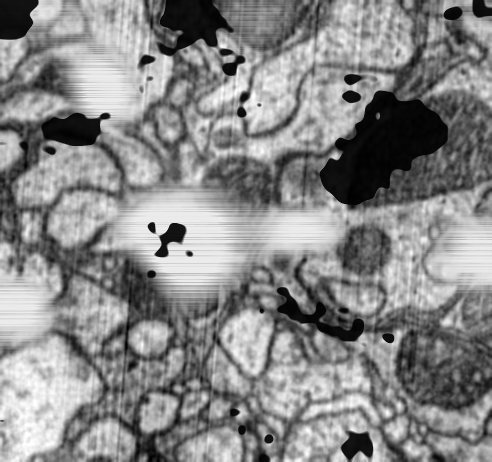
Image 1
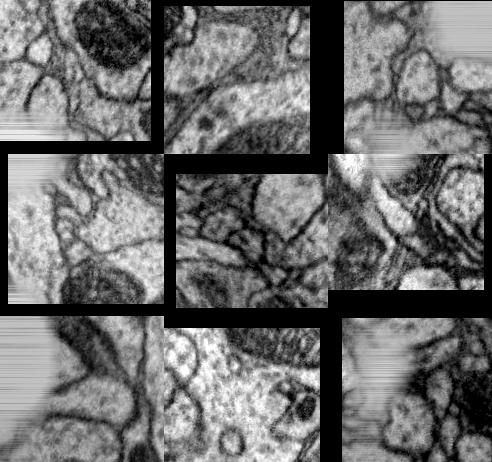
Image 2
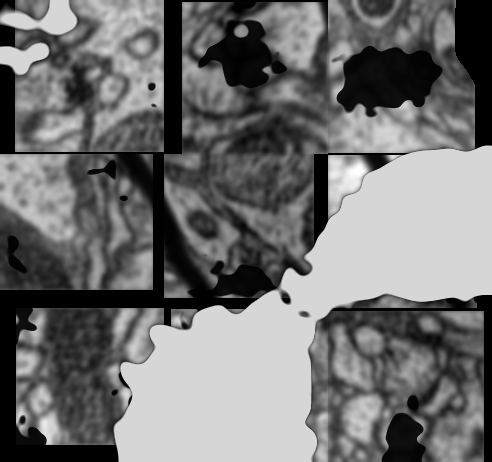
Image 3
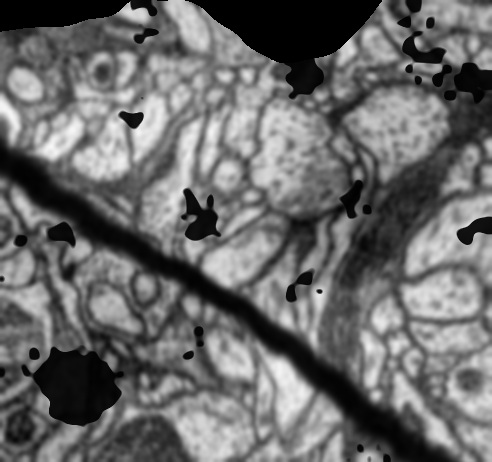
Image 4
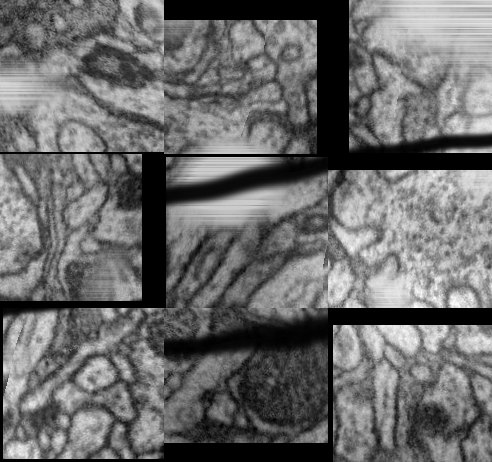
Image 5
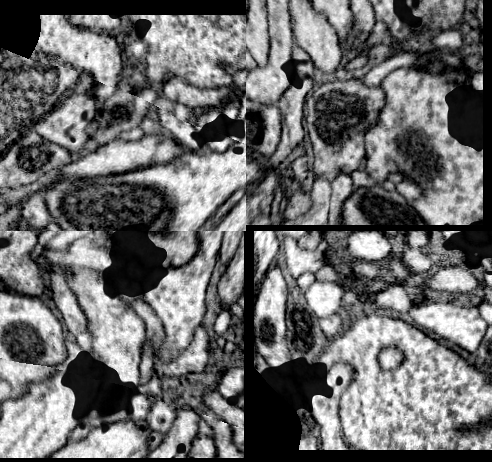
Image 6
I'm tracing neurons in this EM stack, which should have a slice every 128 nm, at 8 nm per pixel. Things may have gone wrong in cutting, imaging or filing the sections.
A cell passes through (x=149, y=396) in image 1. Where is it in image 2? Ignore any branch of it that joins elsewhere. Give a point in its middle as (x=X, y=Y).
(x=488, y=71)

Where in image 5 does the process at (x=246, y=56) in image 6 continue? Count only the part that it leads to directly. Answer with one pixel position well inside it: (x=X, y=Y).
(x=154, y=61)

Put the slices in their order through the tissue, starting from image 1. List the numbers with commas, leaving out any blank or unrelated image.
1, 2, 3, 4, 5, 6

